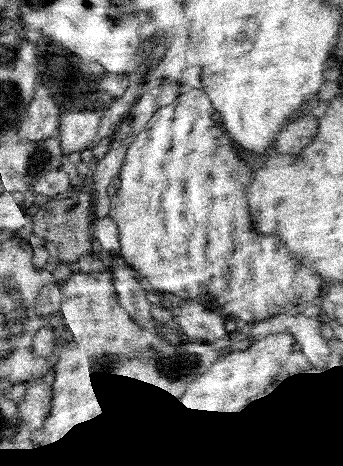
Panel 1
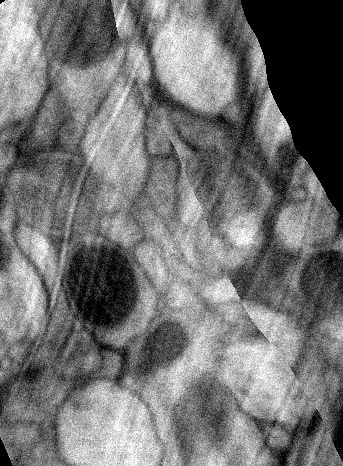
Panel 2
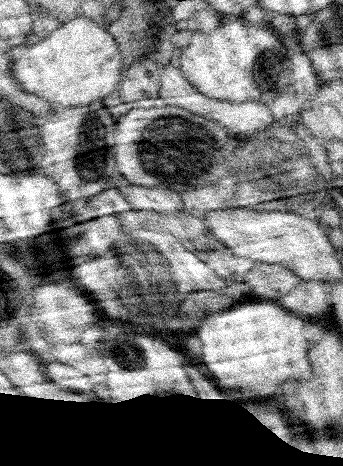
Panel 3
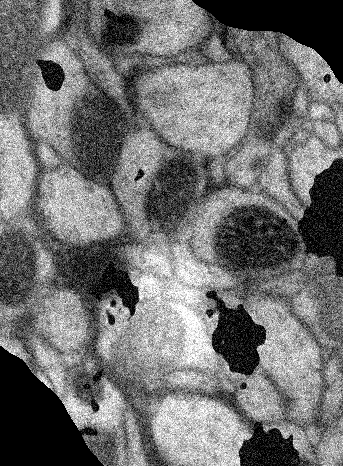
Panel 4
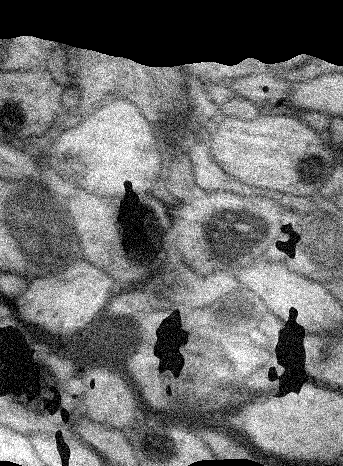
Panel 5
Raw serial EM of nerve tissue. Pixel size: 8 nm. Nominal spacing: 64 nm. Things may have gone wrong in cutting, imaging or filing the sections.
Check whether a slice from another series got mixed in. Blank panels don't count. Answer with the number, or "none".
1

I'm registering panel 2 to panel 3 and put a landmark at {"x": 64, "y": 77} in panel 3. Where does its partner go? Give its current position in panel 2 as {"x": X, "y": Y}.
{"x": 125, "y": 429}

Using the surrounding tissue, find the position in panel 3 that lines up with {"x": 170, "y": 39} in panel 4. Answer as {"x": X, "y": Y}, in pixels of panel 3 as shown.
{"x": 12, "y": 30}

